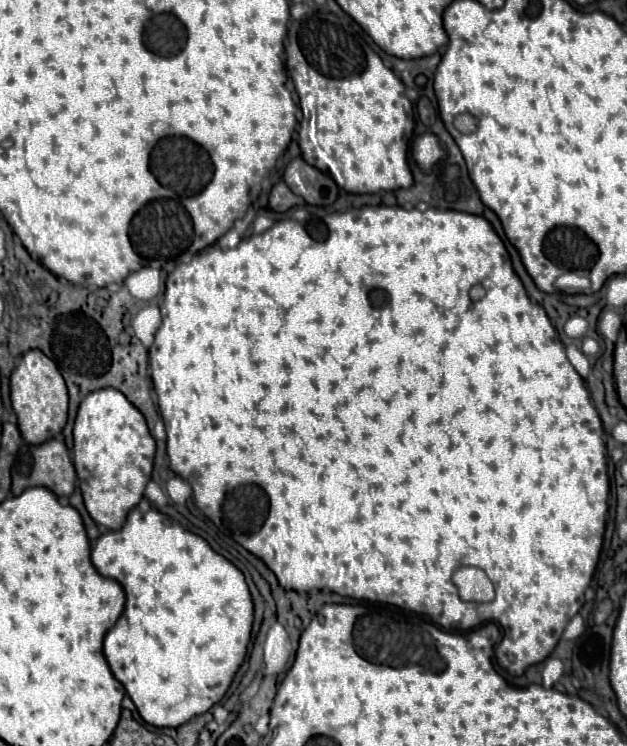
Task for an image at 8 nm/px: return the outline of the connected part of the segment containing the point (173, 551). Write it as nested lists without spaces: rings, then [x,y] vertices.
[[[134,507],[130,511],[130,515],[128,515],[128,519],[126,519],[122,529],[108,531],[108,533],[100,535],[92,548],[92,563],[104,577],[116,579],[126,591],[124,613],[120,615],[118,623],[108,631],[108,635],[104,639],[104,655],[106,655],[106,661],[108,661],[114,677],[124,685],[126,693],[134,701],[140,717],[148,725],[154,725],[154,727],[178,727],[178,725],[186,723],[188,719],[206,713],[212,705],[216,705],[226,695],[236,671],[240,669],[240,665],[242,665],[242,661],[246,657],[246,651],[248,651],[250,635],[252,635],[254,603],[252,603],[252,595],[250,595],[250,589],[246,585],[246,579],[244,579],[242,571],[234,563],[230,563],[222,555],[218,555],[200,535],[194,535],[192,531],[182,527],[172,517],[168,517],[168,515],[164,515],[164,513],[156,511],[156,509],[150,509],[150,511],[142,513],[142,511],[138,511],[138,507]]]

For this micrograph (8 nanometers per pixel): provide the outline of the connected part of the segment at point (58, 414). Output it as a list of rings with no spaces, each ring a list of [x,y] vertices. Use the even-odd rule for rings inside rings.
[[[28,351],[12,371],[10,399],[18,415],[18,429],[28,443],[40,445],[64,429],[68,419],[68,389],[56,363],[52,363],[42,351]]]

